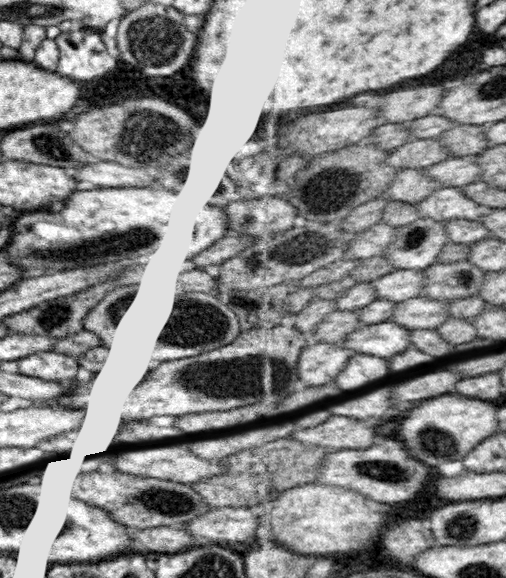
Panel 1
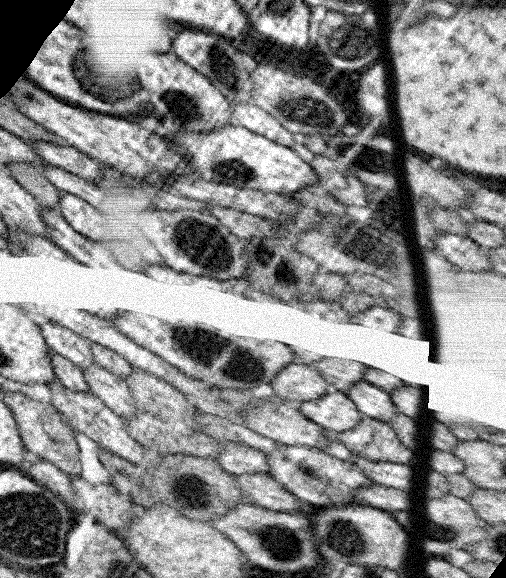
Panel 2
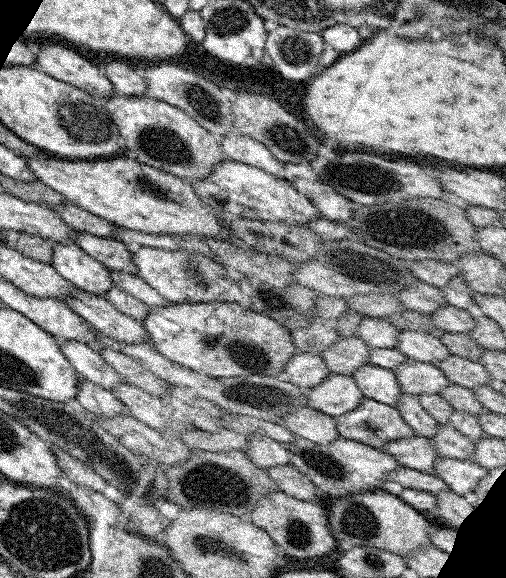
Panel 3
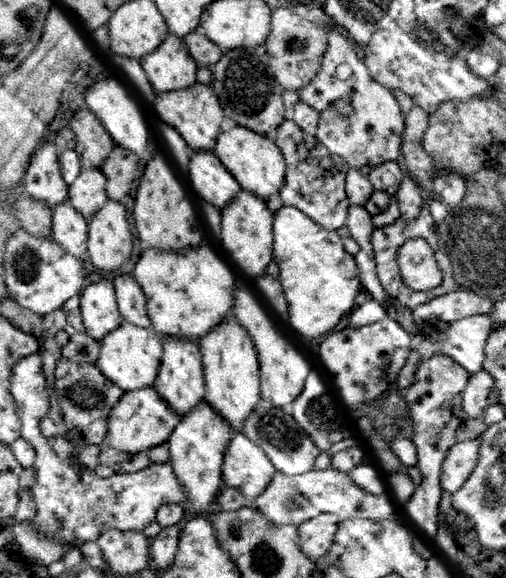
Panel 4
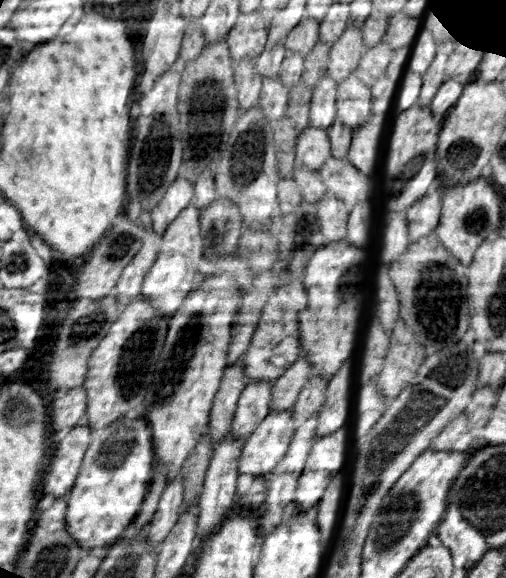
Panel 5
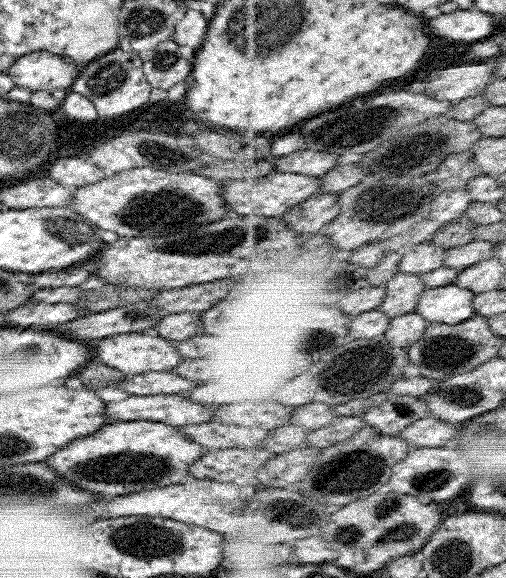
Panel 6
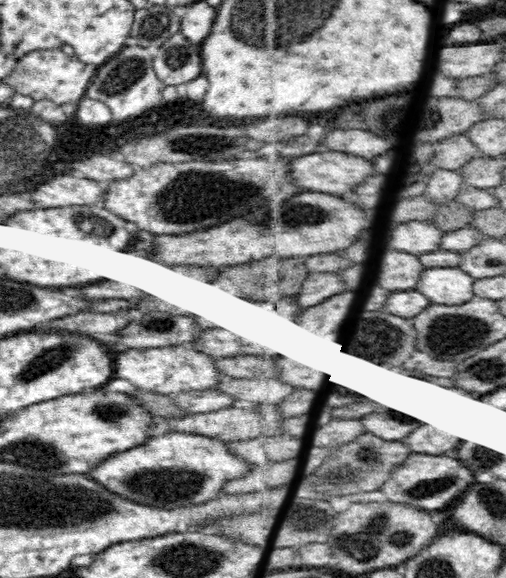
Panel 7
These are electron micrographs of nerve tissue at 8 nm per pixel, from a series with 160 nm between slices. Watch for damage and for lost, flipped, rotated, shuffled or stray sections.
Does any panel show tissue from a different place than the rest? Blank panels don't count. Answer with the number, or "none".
4

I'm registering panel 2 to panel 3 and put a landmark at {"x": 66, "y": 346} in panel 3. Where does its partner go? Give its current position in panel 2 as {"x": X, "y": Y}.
{"x": 67, "y": 342}

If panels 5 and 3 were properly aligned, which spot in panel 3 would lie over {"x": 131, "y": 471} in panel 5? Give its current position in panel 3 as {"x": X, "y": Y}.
{"x": 79, "y": 147}

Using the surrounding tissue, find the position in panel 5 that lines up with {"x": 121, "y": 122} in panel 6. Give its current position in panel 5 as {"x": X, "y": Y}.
{"x": 51, "y": 333}

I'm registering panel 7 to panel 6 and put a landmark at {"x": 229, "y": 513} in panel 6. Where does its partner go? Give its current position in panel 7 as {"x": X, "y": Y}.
{"x": 239, "y": 529}

